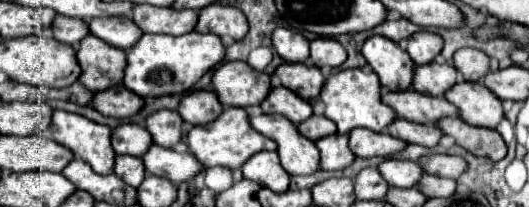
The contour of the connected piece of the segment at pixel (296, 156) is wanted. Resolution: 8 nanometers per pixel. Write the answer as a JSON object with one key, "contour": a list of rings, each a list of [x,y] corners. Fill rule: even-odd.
{"contour":[[[279,114],[249,116],[251,126],[277,142],[277,154],[287,174],[311,174],[319,170],[319,150],[313,140],[303,138],[293,122]]]}

